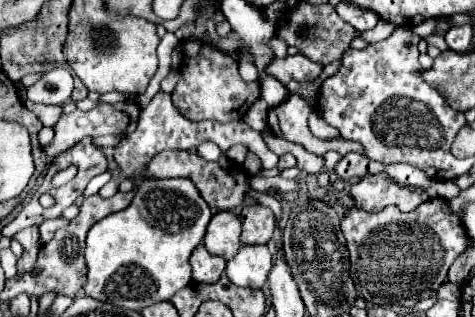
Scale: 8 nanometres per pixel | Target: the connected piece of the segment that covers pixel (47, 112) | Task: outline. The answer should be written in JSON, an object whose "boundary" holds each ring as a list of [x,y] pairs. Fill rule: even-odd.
{"boundary":[[[25,100],[25,106],[45,124],[45,126],[53,126],[57,124],[63,108],[61,106],[47,106],[47,104],[33,104],[29,100]]]}

